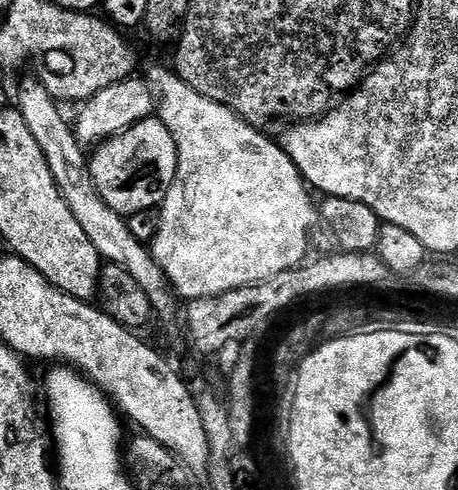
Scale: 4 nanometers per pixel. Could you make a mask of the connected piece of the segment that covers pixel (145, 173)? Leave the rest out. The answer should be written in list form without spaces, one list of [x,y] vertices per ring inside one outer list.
[[[148,118],[125,132],[118,132],[96,151],[87,164],[89,175],[93,178],[97,193],[113,212],[148,212],[164,204],[167,190],[171,190],[175,182],[177,147],[171,130],[163,126],[160,118]]]

